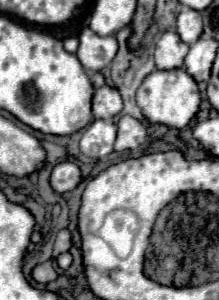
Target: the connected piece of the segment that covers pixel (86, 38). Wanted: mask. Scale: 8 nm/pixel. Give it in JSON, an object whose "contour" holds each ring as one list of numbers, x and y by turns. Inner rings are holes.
{"contour":[[82,29,80,33,80,47,76,51,78,61,86,71,100,71,112,63,116,57,118,43,116,37,102,37,96,35,92,29]]}

